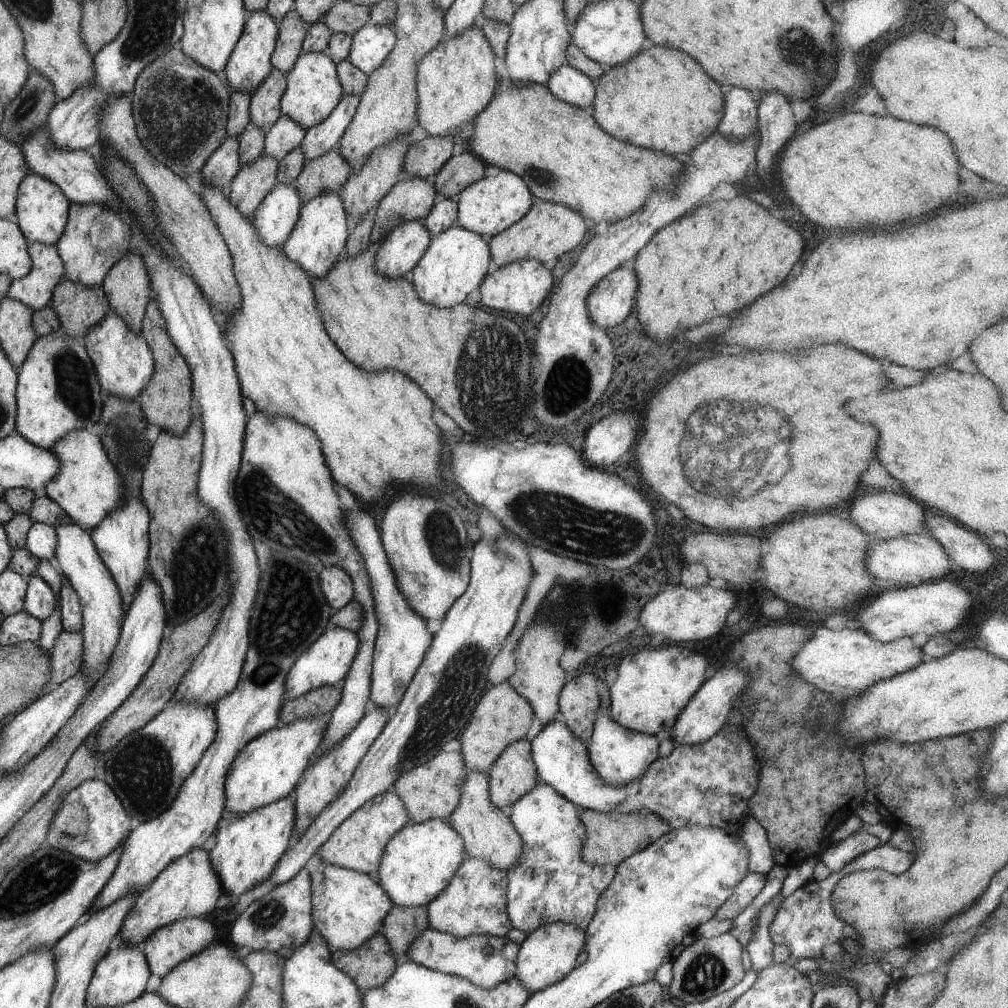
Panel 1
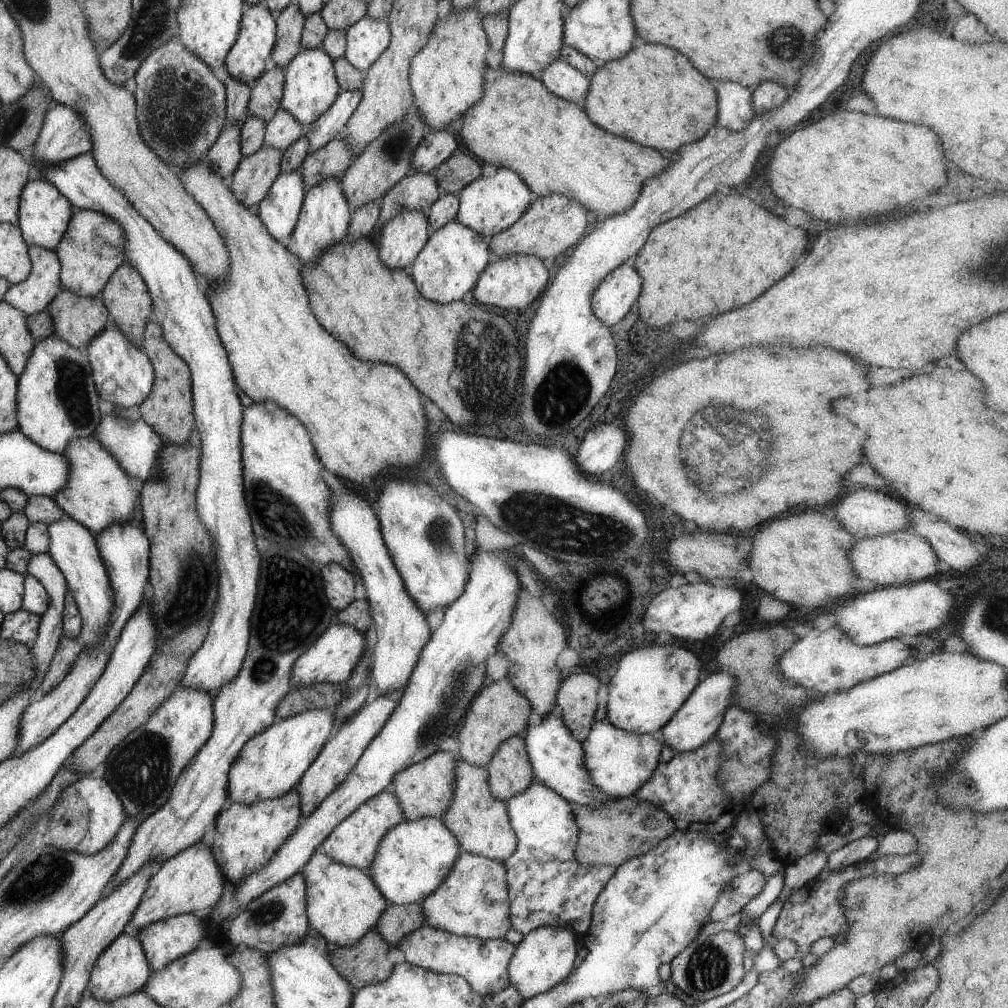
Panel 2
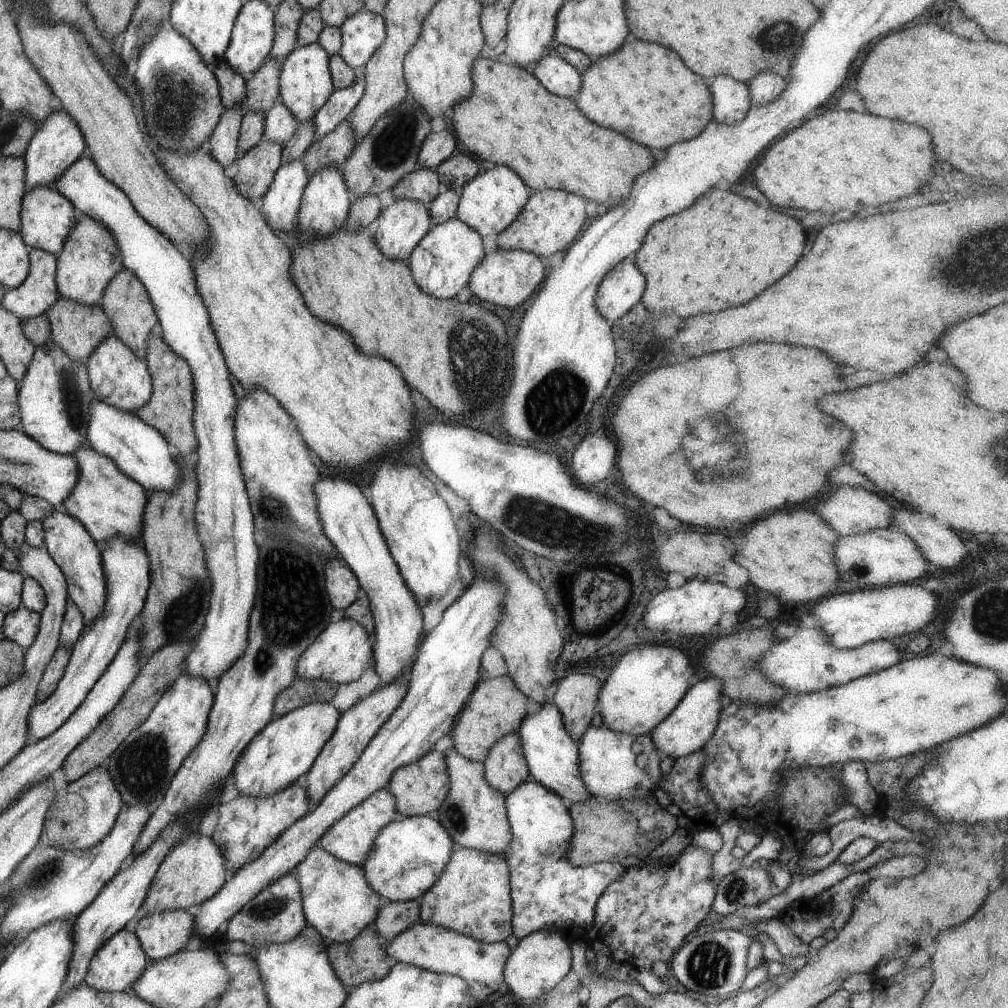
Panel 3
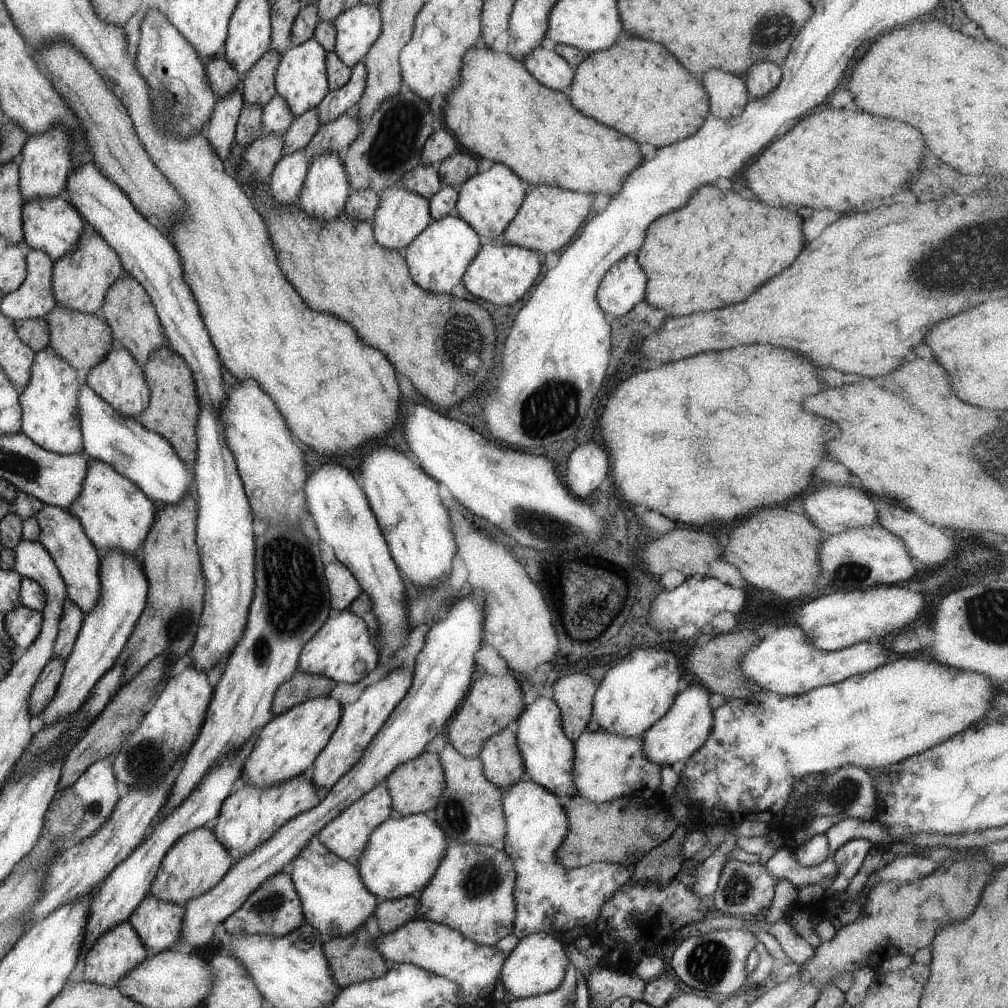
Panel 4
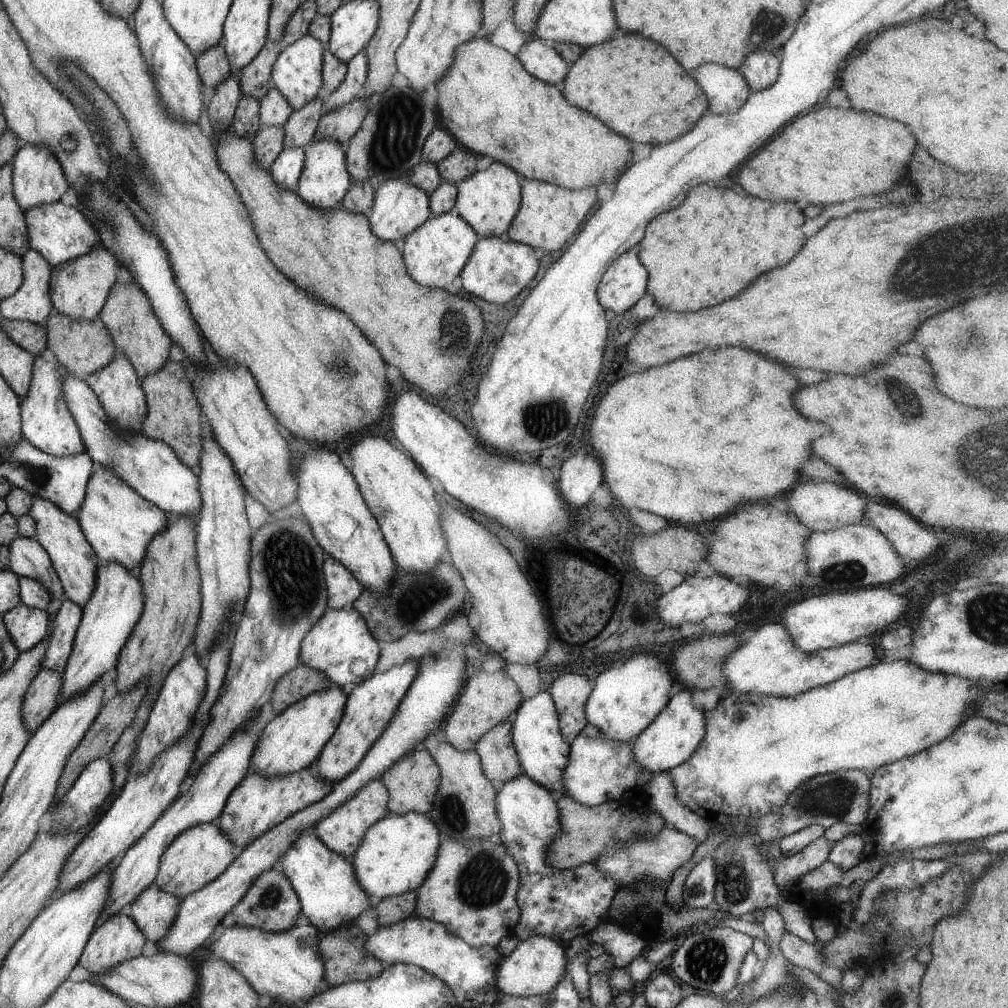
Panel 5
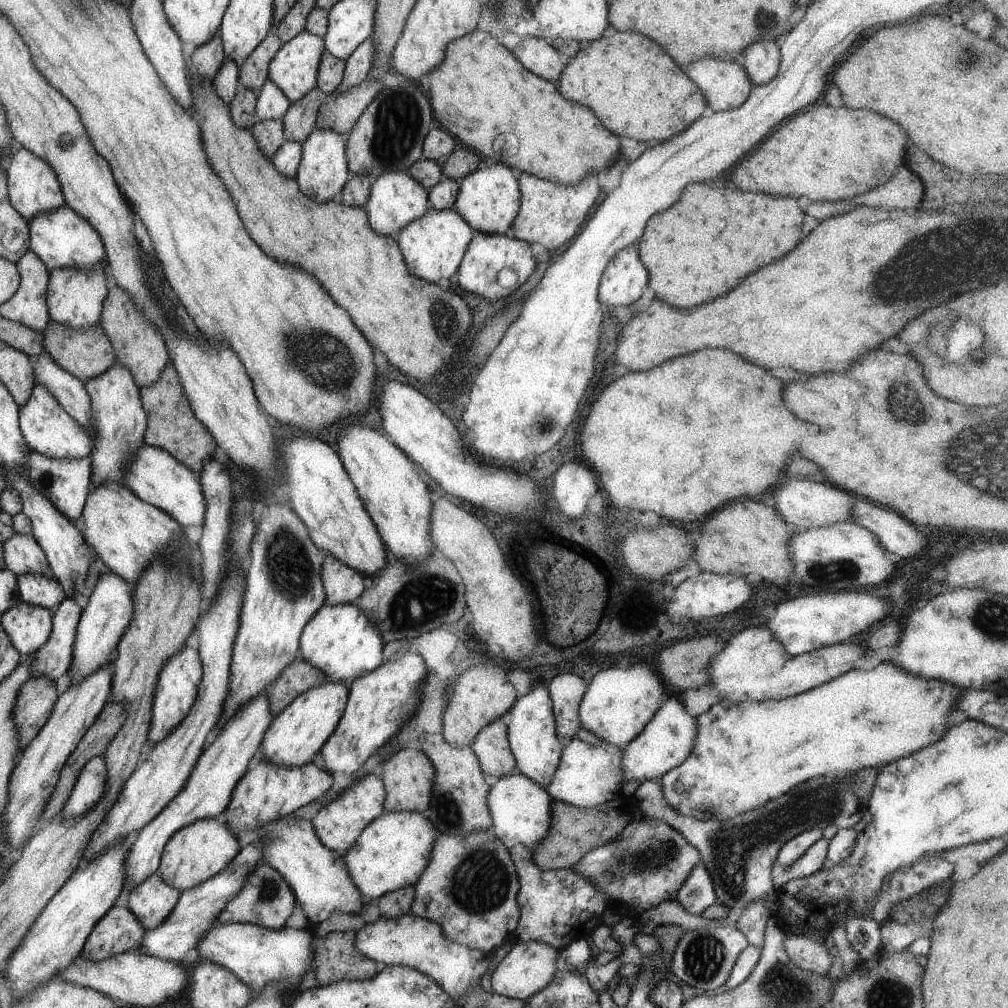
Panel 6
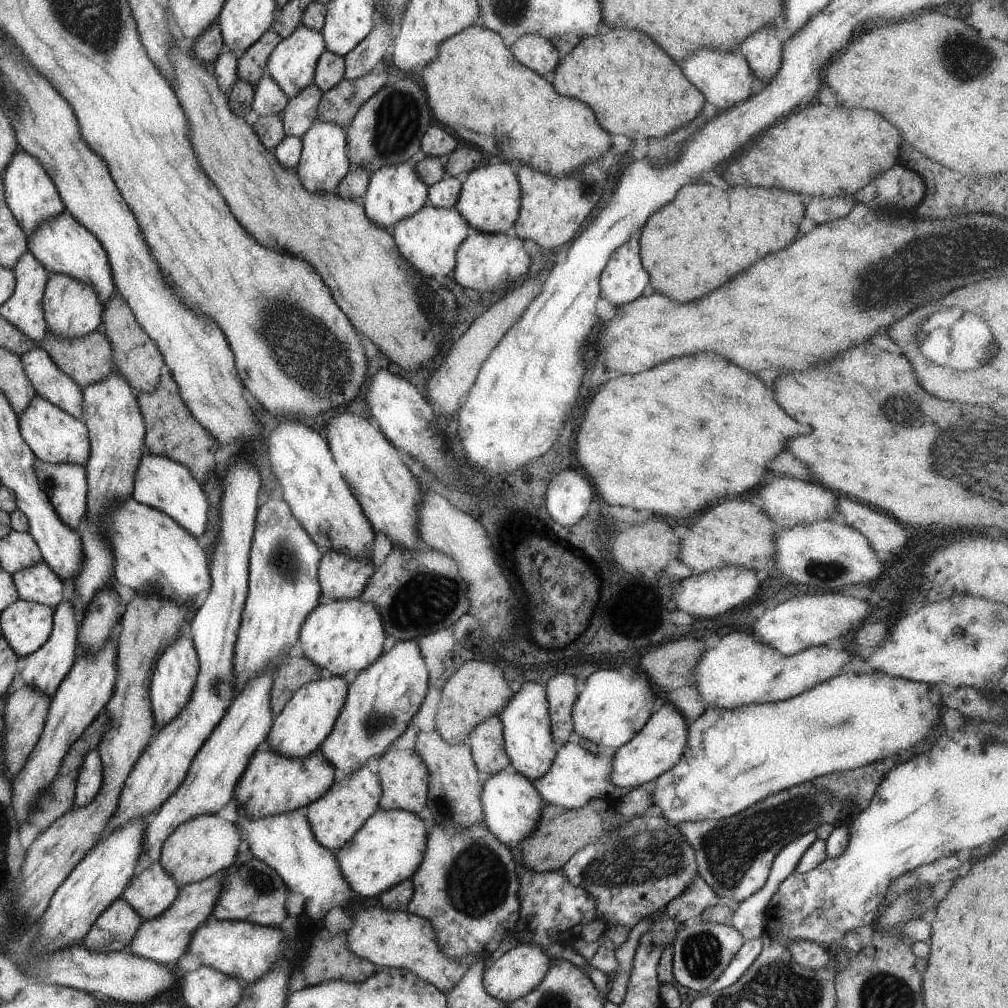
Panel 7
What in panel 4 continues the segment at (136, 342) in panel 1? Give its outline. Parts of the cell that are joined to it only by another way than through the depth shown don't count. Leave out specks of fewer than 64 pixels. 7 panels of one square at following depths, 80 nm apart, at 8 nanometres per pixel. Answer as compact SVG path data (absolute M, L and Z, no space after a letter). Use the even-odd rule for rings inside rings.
M118 344L91 368L86 376L86 384L125 417L138 418L147 410L150 403L151 389L145 376L145 370L136 364L135 357L128 349Z

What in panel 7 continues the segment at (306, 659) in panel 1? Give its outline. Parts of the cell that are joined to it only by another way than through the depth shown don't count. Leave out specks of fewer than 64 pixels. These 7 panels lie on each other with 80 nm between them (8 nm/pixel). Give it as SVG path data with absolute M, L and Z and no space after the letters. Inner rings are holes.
M359 598L340 599L327 605L318 605L304 621L299 632L303 656L317 664L324 674L334 677L343 677L350 670L360 672L374 664L386 651L383 646L386 637L383 622L376 606L372 603L365 603Z

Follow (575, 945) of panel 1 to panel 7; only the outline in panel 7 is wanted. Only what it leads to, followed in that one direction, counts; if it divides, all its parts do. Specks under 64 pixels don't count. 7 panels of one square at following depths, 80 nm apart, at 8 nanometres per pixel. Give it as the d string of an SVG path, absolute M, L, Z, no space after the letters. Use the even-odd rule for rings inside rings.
M519 943L496 960L483 972L483 985L490 996L505 1003L518 1000L532 992L543 980L550 968L550 957L537 944Z

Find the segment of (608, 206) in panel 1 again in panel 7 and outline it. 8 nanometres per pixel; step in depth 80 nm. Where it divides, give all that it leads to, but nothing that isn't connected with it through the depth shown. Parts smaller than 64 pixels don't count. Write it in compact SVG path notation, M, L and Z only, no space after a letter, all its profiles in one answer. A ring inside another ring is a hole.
M472 25L440 44L437 57L423 68L422 76L432 117L442 126L454 130L458 140L478 148L488 160L519 160L521 165L559 179L592 160L607 159L612 144L611 134L600 126L590 107L556 92L550 78L520 64L502 40L489 28Z

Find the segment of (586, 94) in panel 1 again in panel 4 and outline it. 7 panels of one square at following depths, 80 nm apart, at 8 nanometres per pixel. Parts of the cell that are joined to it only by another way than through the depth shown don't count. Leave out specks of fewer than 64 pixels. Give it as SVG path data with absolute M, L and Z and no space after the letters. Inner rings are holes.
M550 45L535 48L522 61L528 72L540 84L544 84L549 89L564 93L569 97L575 69L571 67L571 64L568 64L567 60L558 56Z

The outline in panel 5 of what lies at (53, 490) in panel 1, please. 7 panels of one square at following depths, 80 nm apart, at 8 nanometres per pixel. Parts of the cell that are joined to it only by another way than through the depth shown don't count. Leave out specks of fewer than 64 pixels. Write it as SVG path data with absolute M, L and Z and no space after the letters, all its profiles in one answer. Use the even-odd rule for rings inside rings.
M98 464L87 484L83 506L76 511L75 516L100 560L119 562L135 572L146 558L150 542L170 527L170 516L159 505L140 496L112 469Z

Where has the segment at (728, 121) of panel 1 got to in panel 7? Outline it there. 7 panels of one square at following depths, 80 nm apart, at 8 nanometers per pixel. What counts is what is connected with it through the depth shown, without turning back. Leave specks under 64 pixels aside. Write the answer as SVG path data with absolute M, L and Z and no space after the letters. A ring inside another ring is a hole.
M696 49L682 64L684 76L704 95L706 102L718 111L727 111L744 102L754 93L757 80L748 61L737 52L723 53L716 49Z

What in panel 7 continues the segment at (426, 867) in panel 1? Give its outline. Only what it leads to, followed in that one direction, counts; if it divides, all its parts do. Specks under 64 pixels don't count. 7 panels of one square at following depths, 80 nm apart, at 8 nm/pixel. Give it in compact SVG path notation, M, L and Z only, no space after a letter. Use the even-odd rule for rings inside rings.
M380 808L364 826L336 852L336 858L350 888L364 896L376 898L389 888L411 880L423 861L428 828L422 818L410 811L385 811Z

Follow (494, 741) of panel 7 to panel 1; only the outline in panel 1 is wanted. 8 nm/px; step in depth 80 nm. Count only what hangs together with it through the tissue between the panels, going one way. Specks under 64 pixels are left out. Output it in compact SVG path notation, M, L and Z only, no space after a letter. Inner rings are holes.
M530 737L509 744L492 765L489 776L489 797L498 808L512 806L539 782L531 755Z

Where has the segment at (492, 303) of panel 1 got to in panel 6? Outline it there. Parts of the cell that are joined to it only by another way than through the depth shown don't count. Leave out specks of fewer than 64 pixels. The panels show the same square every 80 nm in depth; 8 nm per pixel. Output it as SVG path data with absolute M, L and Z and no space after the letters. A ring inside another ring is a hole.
M475 231L472 242L468 245L466 254L460 263L454 279L455 283L472 294L484 296L492 302L510 296L517 288L520 288L536 270L537 261L534 259L530 244L526 241L511 239L506 235L489 235ZM502 268L510 268L519 276L518 283L513 286L501 286L498 284L498 274Z

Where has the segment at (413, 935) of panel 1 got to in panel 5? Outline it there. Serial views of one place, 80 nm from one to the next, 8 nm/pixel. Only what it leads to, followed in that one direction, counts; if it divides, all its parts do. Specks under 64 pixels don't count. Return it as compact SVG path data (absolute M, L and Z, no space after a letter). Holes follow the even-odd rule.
M416 891L382 899L375 907L380 926L388 927L414 916L416 903Z

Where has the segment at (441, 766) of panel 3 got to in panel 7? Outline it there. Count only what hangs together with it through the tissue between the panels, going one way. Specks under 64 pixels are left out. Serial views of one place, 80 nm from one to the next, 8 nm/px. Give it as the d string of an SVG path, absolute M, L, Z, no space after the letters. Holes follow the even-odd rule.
M414 749L392 750L379 759L378 778L381 784L382 796L380 808L385 811L400 809L418 814L428 800L429 770L427 764Z

